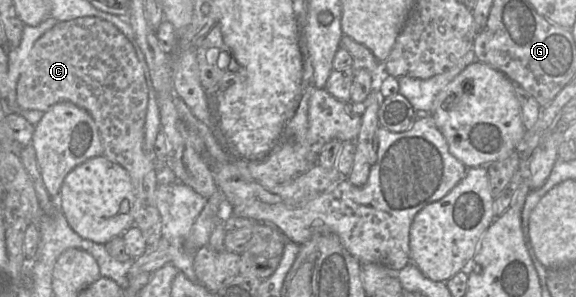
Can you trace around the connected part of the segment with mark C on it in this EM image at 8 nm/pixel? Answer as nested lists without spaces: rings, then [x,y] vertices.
[[[81,17],[71,21],[60,22],[57,25],[53,26],[51,29],[49,29],[47,32],[45,32],[35,42],[29,55],[22,63],[20,77],[18,79],[16,87],[16,105],[21,110],[38,110],[45,113],[51,106],[62,101],[72,102],[73,104],[85,109],[95,120],[102,139],[102,155],[104,155],[110,161],[117,163],[123,168],[125,168],[131,177],[135,193],[134,227],[138,228],[142,232],[146,240],[147,247],[157,247],[159,241],[162,238],[162,220],[160,212],[156,205],[156,189],[160,184],[157,178],[157,174],[158,170],[163,167],[163,164],[158,163],[156,155],[153,151],[147,151],[145,149],[145,121],[149,103],[149,90],[145,74],[144,58],[140,50],[136,46],[135,40],[130,40],[129,38],[127,38],[113,24],[95,17]]]

